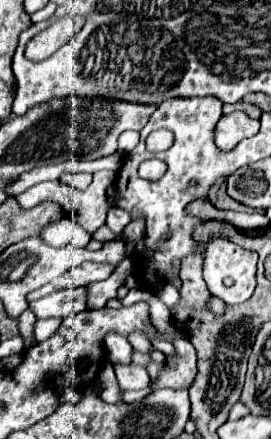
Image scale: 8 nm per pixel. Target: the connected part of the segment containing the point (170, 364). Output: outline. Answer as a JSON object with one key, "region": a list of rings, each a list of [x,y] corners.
{"region":[[[170,339],[170,343],[174,345],[176,353],[172,357],[166,357],[158,379],[150,383],[152,389],[188,389],[196,377],[196,351],[192,343],[188,343],[186,339]]]}

